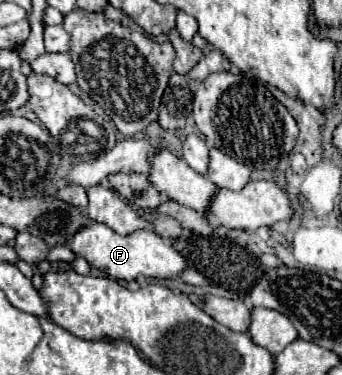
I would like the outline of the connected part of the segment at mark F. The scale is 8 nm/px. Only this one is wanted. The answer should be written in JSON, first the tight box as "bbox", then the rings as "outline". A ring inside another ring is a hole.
{"bbox":[68,221,186,281],"outline":[[[90,221],[88,225],[84,225],[84,229],[80,229],[80,233],[76,233],[76,237],[72,237],[72,241],[68,241],[68,247],[76,255],[84,257],[92,267],[104,271],[108,277],[118,281],[132,281],[138,275],[168,279],[168,277],[176,277],[186,269],[184,257],[150,229],[142,229],[130,235],[118,235],[108,225]]]}

